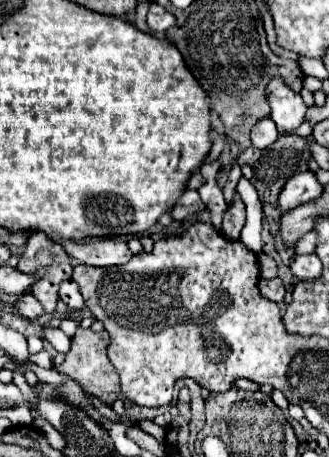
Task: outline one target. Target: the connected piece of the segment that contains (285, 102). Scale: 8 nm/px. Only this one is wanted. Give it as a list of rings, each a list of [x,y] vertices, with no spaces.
[[[274,77],[268,85],[268,95],[270,95],[270,107],[272,107],[272,121],[278,125],[280,131],[294,131],[302,125],[306,119],[306,103],[302,101],[300,93],[294,93],[284,85],[280,77]]]

